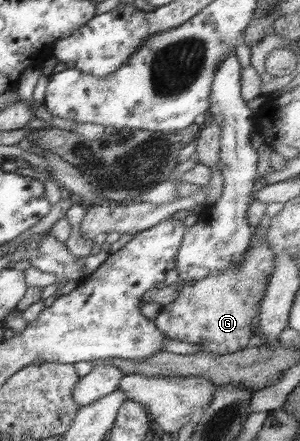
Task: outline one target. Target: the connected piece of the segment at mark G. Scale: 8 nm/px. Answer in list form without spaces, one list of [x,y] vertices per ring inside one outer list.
[[[252,238],[252,244],[245,252],[245,258],[229,268],[221,275],[209,276],[203,279],[185,281],[177,299],[167,306],[162,306],[161,311],[154,319],[155,325],[171,339],[200,345],[203,351],[216,354],[229,354],[245,349],[249,346],[250,339],[255,331],[256,318],[260,310],[260,301],[264,294],[269,275],[273,275],[275,254],[267,241]]]

